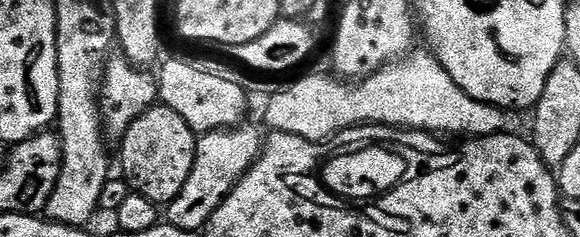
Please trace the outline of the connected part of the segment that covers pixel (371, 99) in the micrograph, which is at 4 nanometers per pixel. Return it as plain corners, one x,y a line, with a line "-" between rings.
431,51
415,52
386,64
372,75
357,79
355,82
345,82
340,78
331,80
328,76
304,76
301,80
286,85
281,92
274,93
268,100
268,109
265,110
264,116
268,119
269,129
272,132
285,132
321,142
331,140
346,128
357,126
391,126
396,130
419,130
433,134
464,132
460,134
468,138
494,136
505,131
505,113
501,109
467,96
460,84
450,76

